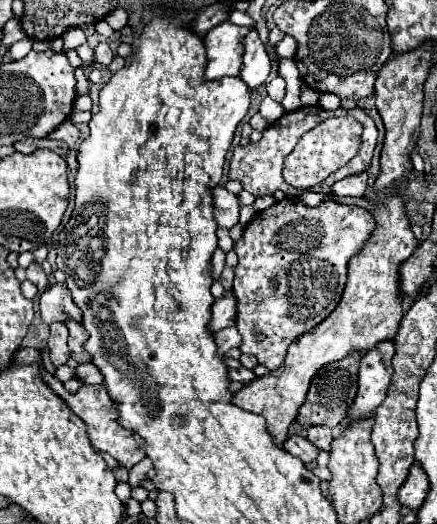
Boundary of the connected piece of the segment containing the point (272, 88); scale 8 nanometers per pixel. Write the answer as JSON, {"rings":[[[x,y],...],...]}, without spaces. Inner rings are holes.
{"rings":[[[276,76],[274,80],[270,80],[270,82],[268,82],[266,90],[268,90],[268,96],[270,96],[272,100],[282,102],[282,98],[284,98],[284,94],[286,94],[286,82],[284,82],[284,78]]]}

